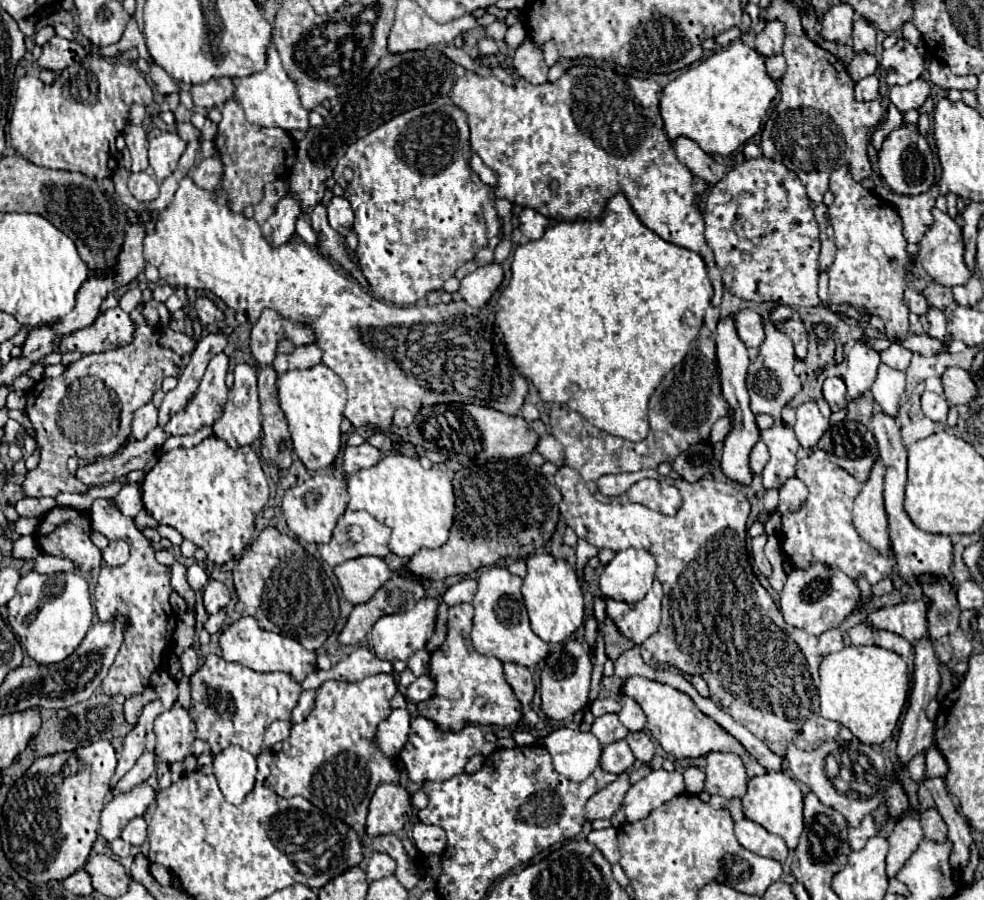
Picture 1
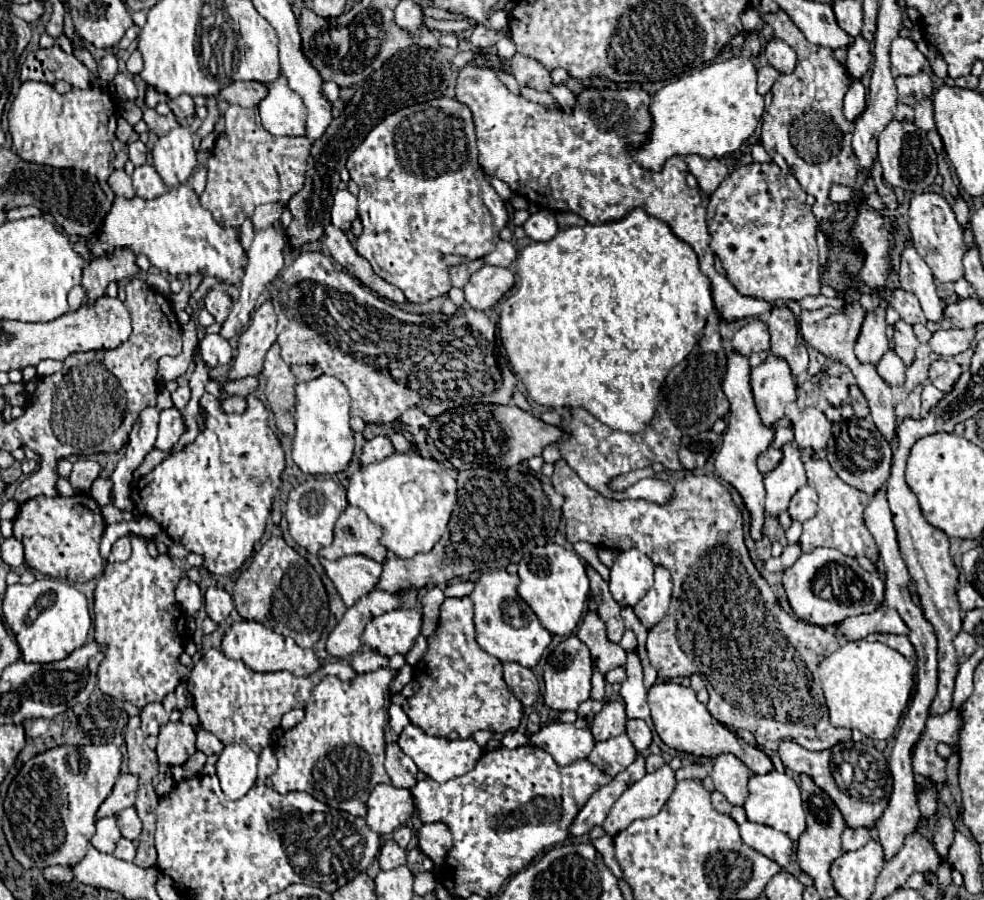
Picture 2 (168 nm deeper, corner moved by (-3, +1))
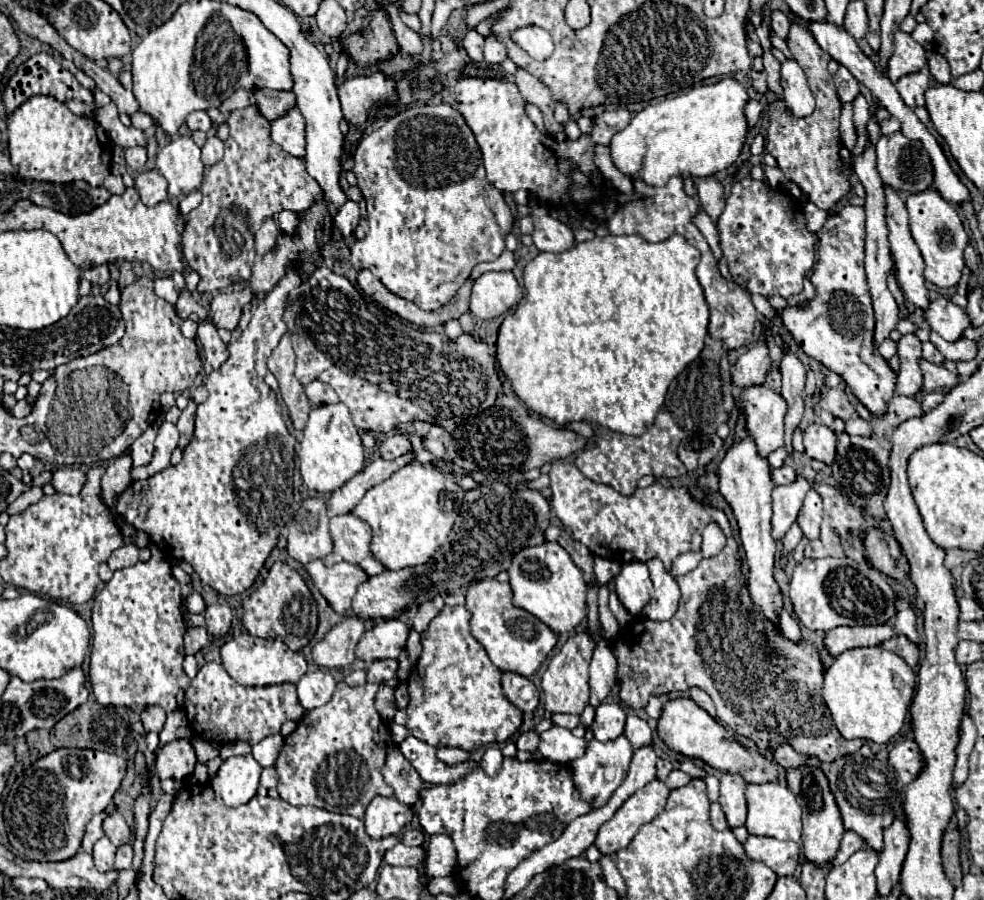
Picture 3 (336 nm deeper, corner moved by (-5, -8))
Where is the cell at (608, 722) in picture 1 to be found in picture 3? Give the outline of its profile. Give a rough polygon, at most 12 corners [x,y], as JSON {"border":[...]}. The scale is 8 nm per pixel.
{"border":[[601,704],[591,730],[599,742],[623,734],[625,710]]}

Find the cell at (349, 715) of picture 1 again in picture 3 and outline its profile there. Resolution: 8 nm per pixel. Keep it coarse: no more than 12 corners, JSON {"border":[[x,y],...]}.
{"border":[[339,682],[275,762],[285,802],[363,818],[393,796],[379,684]]}

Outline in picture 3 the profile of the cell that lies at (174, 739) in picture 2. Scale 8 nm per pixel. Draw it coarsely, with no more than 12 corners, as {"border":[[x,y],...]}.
{"border":[[189,740],[163,746],[157,756],[161,780],[193,774],[197,756]]}

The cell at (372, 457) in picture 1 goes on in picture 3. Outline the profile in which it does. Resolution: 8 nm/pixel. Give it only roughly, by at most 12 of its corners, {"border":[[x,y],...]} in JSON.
{"border":[[403,434],[387,438],[379,446],[385,460],[409,452],[411,442]]}

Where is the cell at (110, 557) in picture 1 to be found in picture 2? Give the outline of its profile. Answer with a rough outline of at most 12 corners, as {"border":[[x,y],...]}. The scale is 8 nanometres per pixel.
{"border":[[129,537],[113,543],[109,563],[127,561],[131,557]]}

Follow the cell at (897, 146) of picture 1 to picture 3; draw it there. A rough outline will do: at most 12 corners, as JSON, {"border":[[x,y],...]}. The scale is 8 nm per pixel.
{"border":[[901,132],[877,140],[877,172],[895,190],[933,184],[921,142]]}

